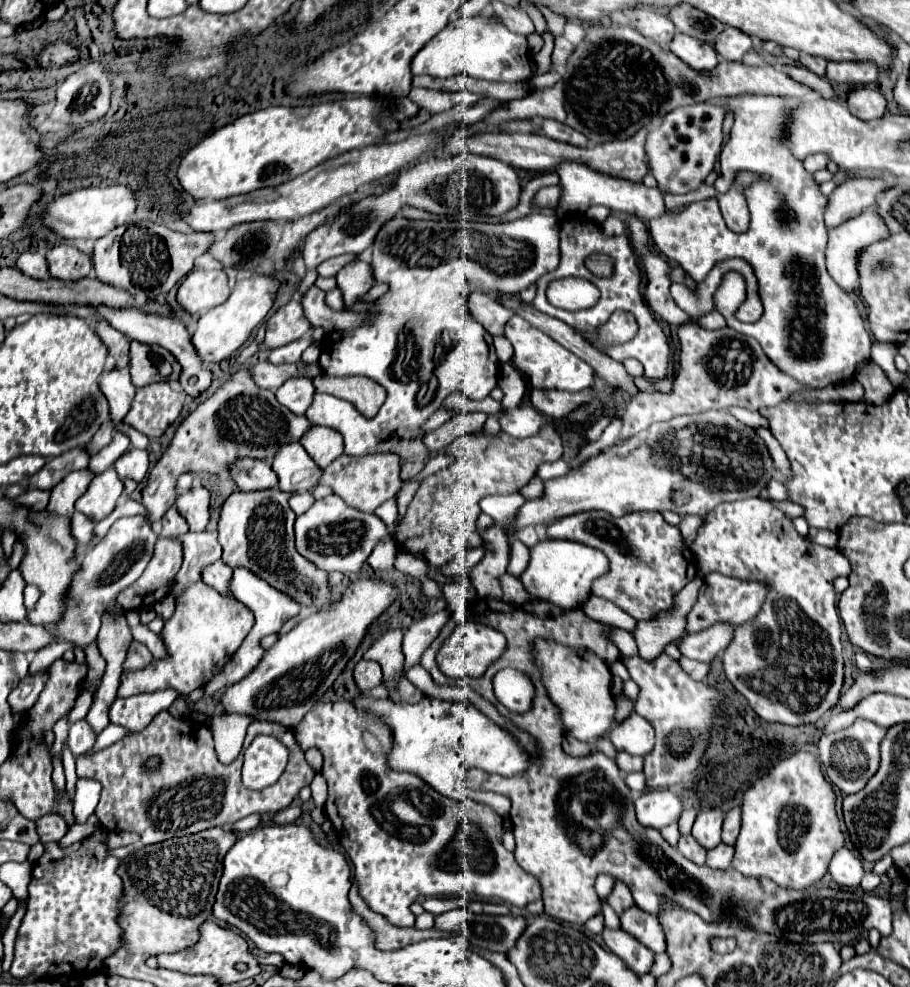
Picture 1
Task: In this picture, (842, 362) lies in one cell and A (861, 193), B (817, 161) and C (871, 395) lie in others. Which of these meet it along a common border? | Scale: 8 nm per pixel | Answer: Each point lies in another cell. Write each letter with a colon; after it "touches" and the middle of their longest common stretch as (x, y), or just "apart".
A: touches (823, 214)
B: touches (805, 167)
C: touches (860, 364)

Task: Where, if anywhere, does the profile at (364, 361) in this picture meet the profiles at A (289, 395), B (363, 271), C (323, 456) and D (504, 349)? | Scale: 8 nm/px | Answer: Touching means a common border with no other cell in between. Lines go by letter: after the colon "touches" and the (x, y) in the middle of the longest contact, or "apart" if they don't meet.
A: touches (310, 404)
B: touches (371, 274)
C: touches (336, 431)
D: touches (494, 350)

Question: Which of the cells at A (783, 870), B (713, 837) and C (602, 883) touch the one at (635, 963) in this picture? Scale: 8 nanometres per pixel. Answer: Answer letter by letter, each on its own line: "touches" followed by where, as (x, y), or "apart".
A: apart
B: apart
C: apart

